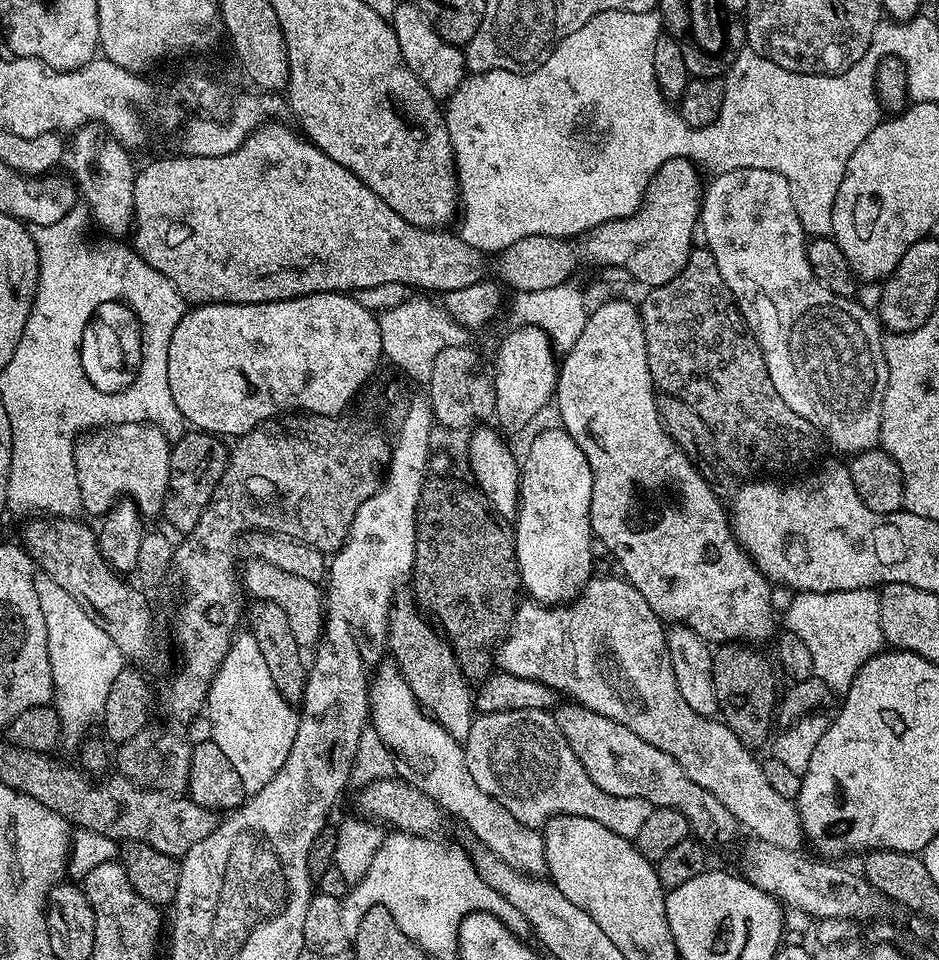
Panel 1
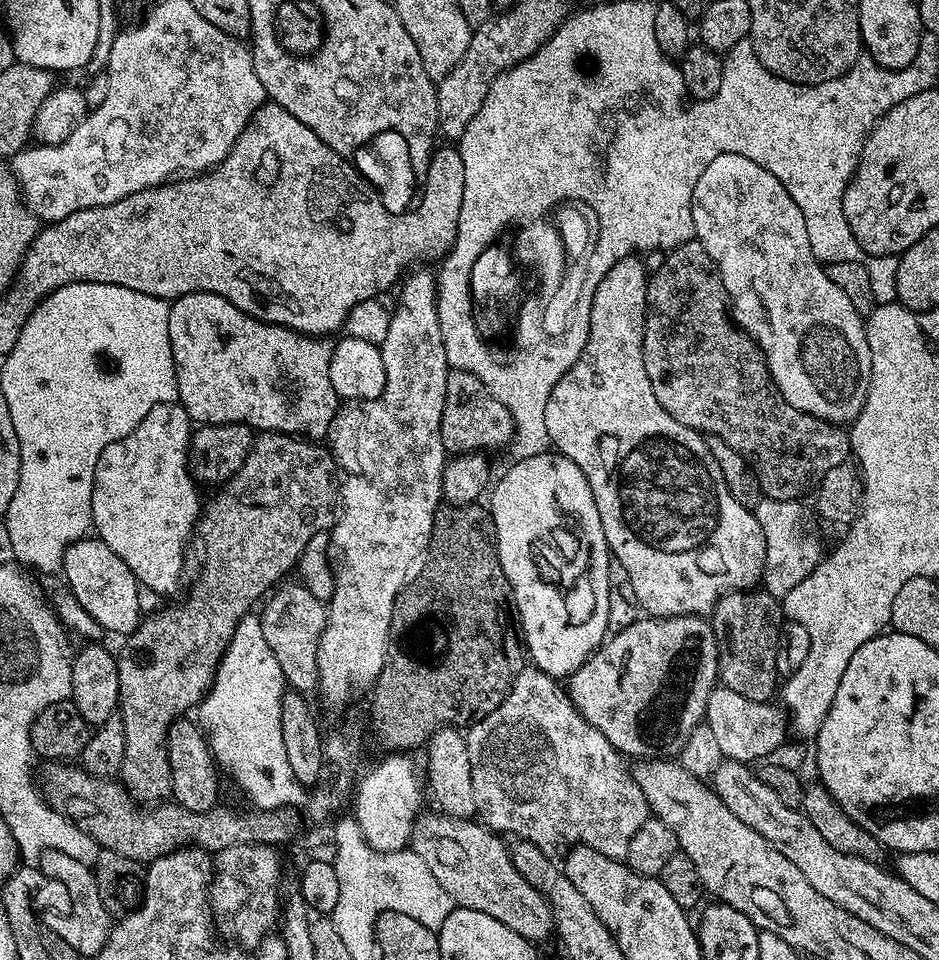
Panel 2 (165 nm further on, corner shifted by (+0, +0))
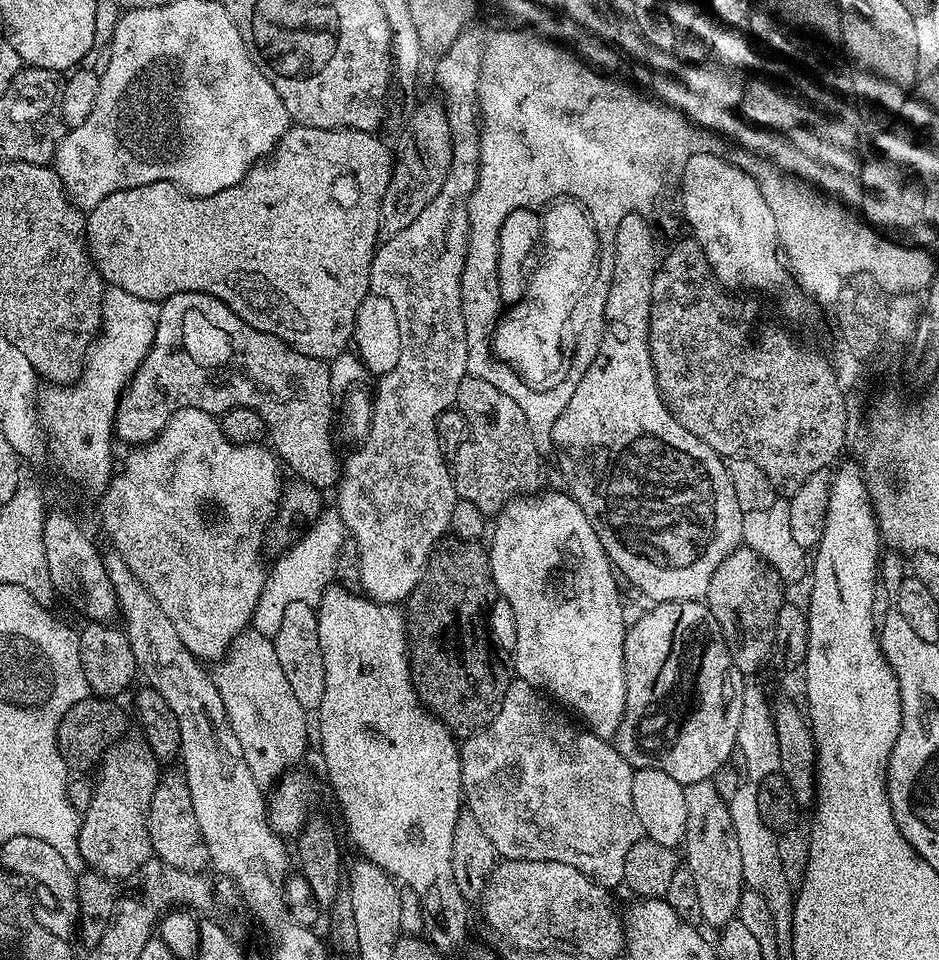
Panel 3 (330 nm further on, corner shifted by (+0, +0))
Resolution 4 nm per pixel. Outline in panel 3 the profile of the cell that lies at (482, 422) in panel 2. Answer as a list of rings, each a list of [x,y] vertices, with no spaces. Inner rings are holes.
[[[466,375],[458,386],[454,408],[455,411],[460,411],[460,416],[468,427],[468,440],[462,441],[457,446],[456,453],[453,456],[451,453],[450,456],[452,481],[459,499],[473,503],[485,517],[492,518],[517,496],[536,494],[545,487],[545,457],[538,450],[538,446],[534,446],[534,434],[530,434],[530,422],[526,422],[526,414],[522,414],[522,409],[517,402],[514,402],[514,398],[510,398],[510,394],[502,394],[502,390],[490,386],[489,382],[482,382],[482,378]]]

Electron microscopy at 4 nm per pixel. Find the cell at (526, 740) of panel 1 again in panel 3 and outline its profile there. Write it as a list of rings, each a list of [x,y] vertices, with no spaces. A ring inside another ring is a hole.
[[[513,679],[502,698],[502,710],[498,710],[498,718],[494,718],[494,722],[490,722],[490,726],[486,726],[480,732],[475,732],[460,744],[460,765],[462,766],[462,786],[464,787],[466,808],[467,811],[474,814],[474,818],[478,818],[478,823],[481,824],[486,838],[490,838],[490,842],[494,842],[497,853],[504,860],[566,862],[566,866],[574,866],[578,870],[582,870],[582,874],[589,876],[595,884],[601,884],[602,887],[609,890],[616,890],[616,887],[619,889],[624,883],[626,854],[630,854],[630,846],[634,846],[634,842],[642,839],[642,831],[638,816],[634,812],[631,793],[631,778],[634,769],[626,762],[626,758],[622,758],[615,743],[603,740],[600,736],[596,736],[575,723],[572,725],[567,718],[569,719],[559,707],[550,703],[547,695],[530,687],[522,679]]]

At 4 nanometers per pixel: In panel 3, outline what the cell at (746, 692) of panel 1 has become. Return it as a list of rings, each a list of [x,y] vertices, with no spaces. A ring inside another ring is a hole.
[[[745,546],[734,549],[714,570],[706,603],[714,614],[718,626],[724,631],[724,641],[732,652],[732,663],[745,674],[756,672],[769,663],[773,653],[774,622],[778,622],[778,610],[786,603],[785,585],[770,562],[754,549]]]

